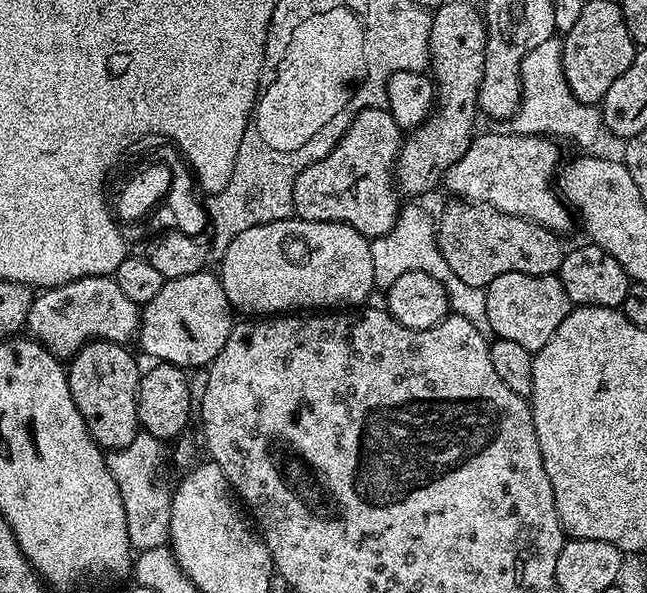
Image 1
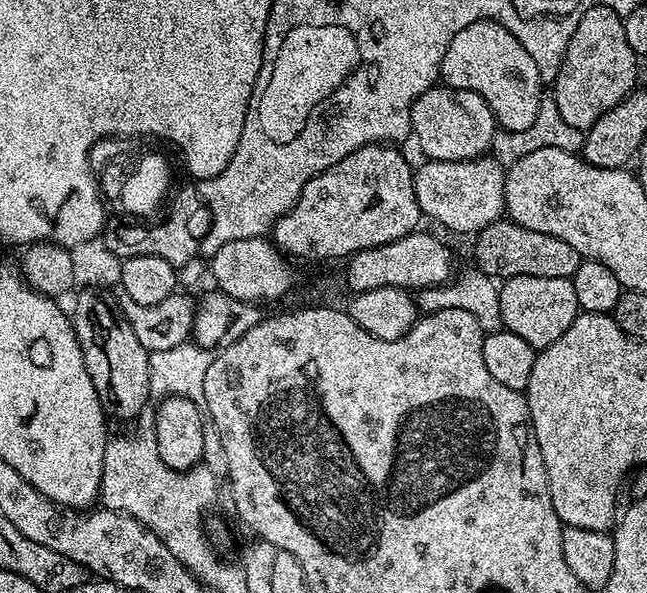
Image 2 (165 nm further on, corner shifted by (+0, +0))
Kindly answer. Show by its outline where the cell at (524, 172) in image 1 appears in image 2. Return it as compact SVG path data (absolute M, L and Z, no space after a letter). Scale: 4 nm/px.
M492 158L479 160L428 160L414 172L421 213L452 232L478 234L505 215L505 169Z

